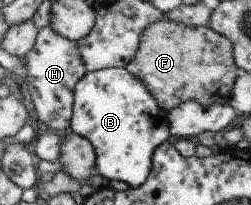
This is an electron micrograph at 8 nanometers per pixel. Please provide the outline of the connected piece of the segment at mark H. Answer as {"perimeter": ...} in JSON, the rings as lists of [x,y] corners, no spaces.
{"perimeter":[[[43,27],[35,46],[24,55],[27,86],[35,115],[51,130],[69,130],[76,106],[76,86],[87,73],[79,41],[73,42],[53,28]]]}

